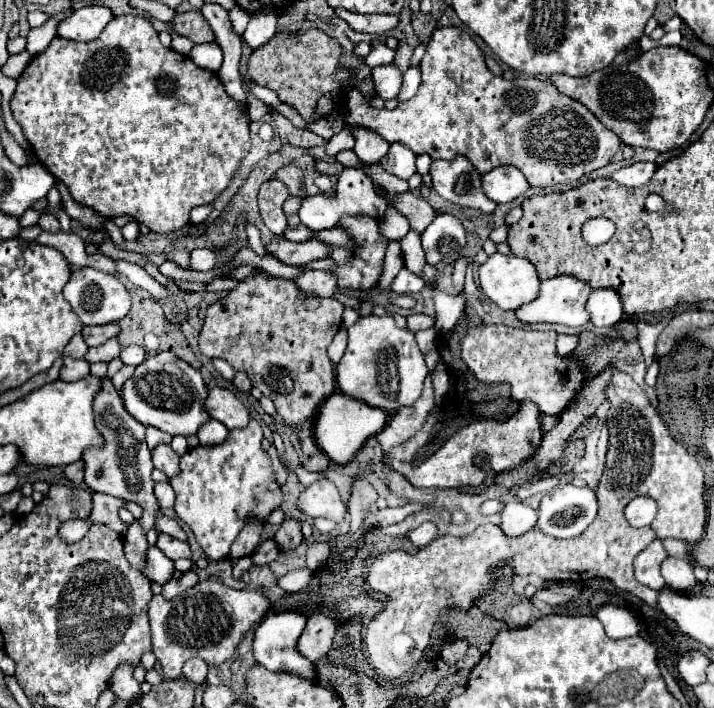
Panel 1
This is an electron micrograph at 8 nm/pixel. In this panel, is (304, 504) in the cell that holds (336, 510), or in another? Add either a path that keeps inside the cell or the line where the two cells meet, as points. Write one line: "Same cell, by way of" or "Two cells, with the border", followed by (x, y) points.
Same cell, by way of (320, 505)

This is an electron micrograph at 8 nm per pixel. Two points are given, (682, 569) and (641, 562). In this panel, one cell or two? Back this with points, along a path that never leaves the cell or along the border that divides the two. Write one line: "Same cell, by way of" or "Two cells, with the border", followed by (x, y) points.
Two cells, with the border (667, 585), (666, 581), (664, 580), (664, 577), (661, 575), (661, 565), (669, 556)

